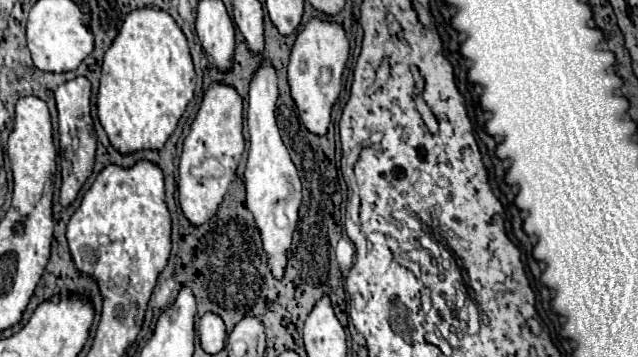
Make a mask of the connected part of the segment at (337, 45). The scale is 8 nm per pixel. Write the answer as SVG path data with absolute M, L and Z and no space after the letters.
M311 19L297 35L289 59L291 97L299 109L303 125L315 135L327 133L327 127L331 123L331 107L335 105L341 93L341 77L347 57L349 57L349 39L341 25Z

